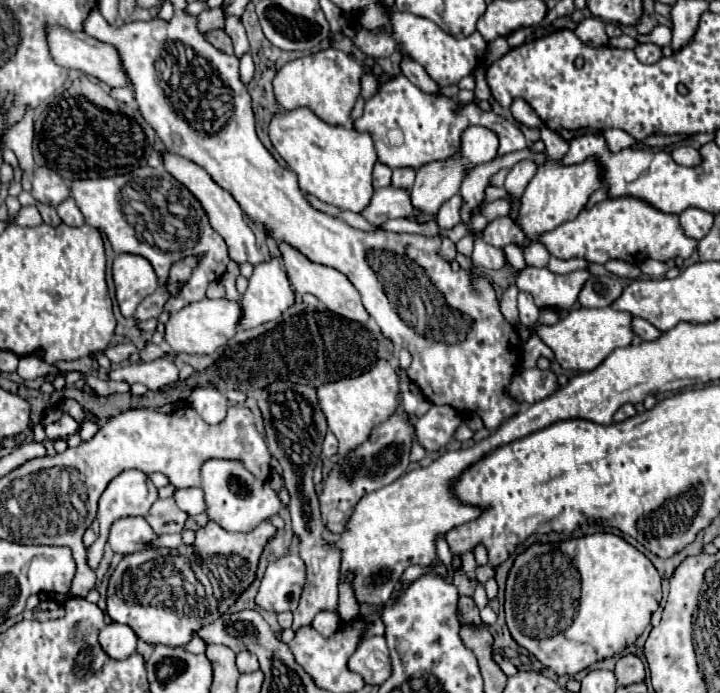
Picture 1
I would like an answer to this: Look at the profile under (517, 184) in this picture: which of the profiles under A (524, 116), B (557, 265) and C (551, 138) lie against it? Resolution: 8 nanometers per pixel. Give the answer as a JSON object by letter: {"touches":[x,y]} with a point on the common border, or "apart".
{"A":"apart","B":"apart","C":{"touches":[528,182]}}

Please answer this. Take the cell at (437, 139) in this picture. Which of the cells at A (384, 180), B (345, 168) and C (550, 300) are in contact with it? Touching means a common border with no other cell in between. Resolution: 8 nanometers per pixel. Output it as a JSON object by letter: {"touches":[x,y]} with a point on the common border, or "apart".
{"A":{"touches":[385,164]},"B":{"touches":[371,139]},"C":"apart"}

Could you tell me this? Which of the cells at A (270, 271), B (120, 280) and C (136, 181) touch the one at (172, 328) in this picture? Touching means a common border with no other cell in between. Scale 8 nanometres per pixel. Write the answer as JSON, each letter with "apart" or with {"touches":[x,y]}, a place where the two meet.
{"A":{"touches":[242,314]},"B":"apart","C":{"touches":[186,306]}}

